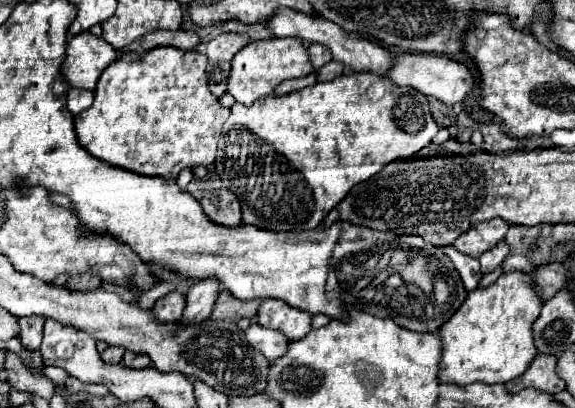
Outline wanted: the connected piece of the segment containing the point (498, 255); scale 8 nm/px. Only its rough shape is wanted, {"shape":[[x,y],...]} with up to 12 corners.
{"shape":[[497,243],[479,257],[481,271],[491,273],[509,255],[509,245]]}

